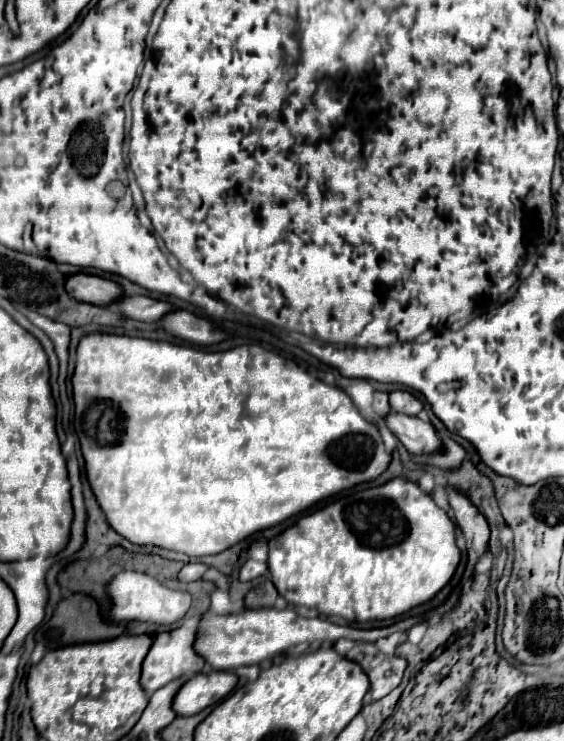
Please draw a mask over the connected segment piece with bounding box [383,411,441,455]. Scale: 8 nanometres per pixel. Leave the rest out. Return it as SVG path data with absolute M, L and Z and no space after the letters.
M387 413L383 417L383 423L389 427L389 431L405 445L405 449L413 455L417 453L433 453L441 449L439 433L433 429L431 423L421 421L419 417L407 417L397 413Z

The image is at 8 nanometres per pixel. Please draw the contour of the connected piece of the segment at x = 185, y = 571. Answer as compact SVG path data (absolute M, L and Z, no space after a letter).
M191 563L191 565L185 565L181 571L179 571L179 581L183 583L191 583L191 581L197 581L203 577L203 573L207 571L207 567L203 563Z

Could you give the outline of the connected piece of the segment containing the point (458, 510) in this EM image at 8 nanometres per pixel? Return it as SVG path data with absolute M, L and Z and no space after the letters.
M445 487L445 491L449 495L449 505L455 513L455 523L467 541L467 565L462 578L463 581L467 581L473 576L475 561L487 551L489 525L465 493L461 493L455 487Z

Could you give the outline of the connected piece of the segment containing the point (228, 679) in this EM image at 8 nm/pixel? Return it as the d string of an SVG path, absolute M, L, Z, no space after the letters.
M205 671L189 677L181 691L173 697L173 711L177 717L187 717L203 711L205 707L223 701L237 685L237 675L231 671Z

